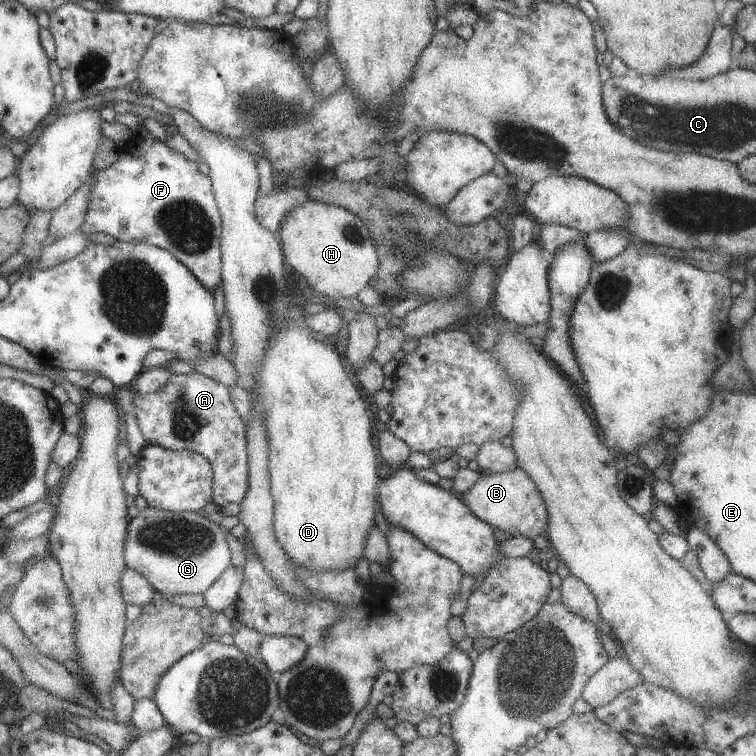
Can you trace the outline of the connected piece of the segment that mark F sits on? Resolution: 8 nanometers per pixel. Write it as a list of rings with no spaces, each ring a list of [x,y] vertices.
[[[147,135],[128,140],[118,158],[107,168],[92,170],[86,211],[78,230],[87,235],[107,234],[117,241],[145,243],[168,250],[210,293],[220,286],[220,212],[217,210],[210,178],[197,169],[197,163]]]

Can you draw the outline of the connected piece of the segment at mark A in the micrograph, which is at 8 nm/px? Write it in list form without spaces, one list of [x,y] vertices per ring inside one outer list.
[[[193,370],[188,374],[170,373],[159,391],[132,400],[131,413],[135,416],[135,424],[147,444],[172,451],[190,450],[209,461],[212,472],[212,502],[215,505],[220,508],[231,502],[241,502],[248,487],[244,422],[235,412],[224,384]]]

